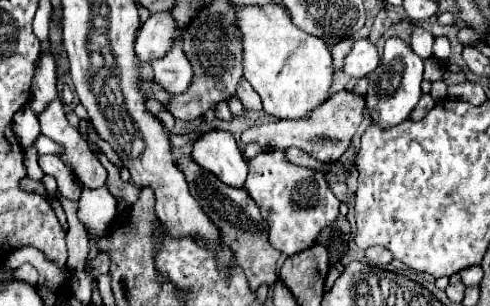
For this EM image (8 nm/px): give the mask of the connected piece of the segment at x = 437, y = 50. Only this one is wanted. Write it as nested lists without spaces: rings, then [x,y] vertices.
[[[436,37],[434,39],[434,57],[438,59],[438,61],[448,61],[448,57],[450,57],[450,41],[446,39],[446,37]]]

